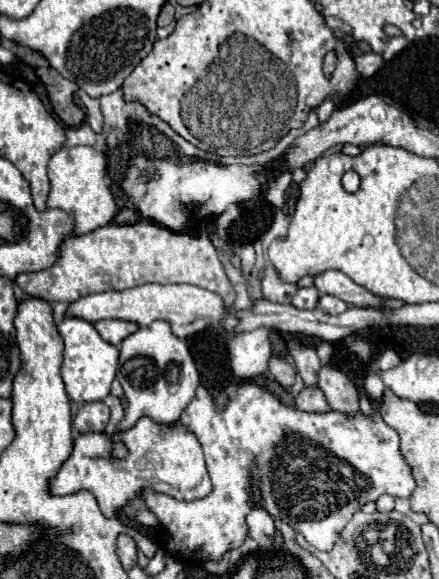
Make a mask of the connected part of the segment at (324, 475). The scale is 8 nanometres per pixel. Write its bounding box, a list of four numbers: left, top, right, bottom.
[141,384,415,562]

